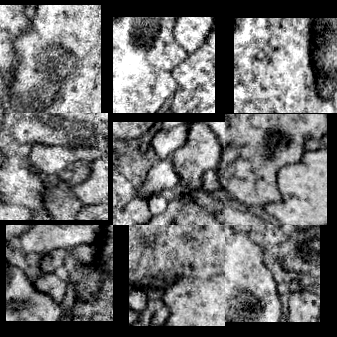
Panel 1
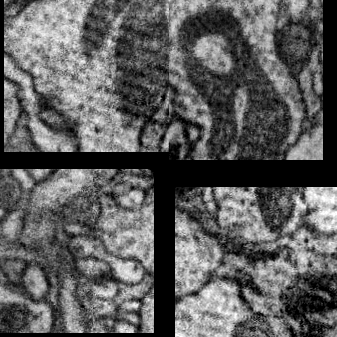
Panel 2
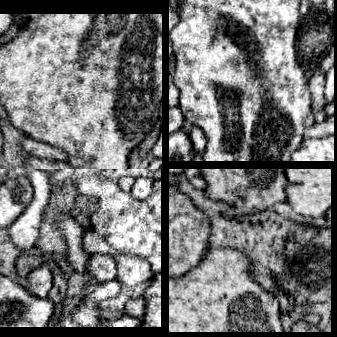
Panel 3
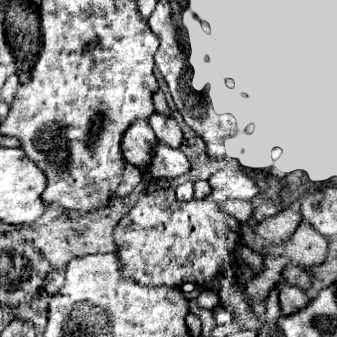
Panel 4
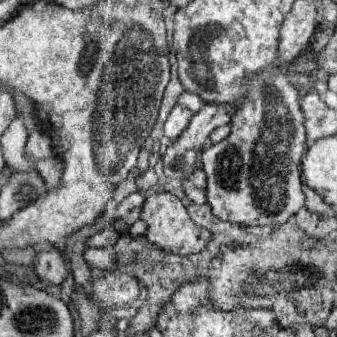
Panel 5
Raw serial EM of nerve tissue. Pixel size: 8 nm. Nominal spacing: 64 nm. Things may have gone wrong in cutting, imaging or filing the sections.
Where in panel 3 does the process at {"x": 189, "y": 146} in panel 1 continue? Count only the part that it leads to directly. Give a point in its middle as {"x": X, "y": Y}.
{"x": 199, "y": 141}

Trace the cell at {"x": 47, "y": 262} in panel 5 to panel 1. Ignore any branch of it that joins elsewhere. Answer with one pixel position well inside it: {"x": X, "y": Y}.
{"x": 50, "y": 284}

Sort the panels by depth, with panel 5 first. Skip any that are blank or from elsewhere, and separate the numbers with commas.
5, 2, 3, 4, 1

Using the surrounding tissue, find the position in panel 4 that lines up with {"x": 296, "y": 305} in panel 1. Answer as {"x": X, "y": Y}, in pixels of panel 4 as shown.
{"x": 27, "y": 330}

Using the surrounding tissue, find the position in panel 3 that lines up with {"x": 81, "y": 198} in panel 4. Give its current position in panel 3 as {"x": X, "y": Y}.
{"x": 245, "y": 190}

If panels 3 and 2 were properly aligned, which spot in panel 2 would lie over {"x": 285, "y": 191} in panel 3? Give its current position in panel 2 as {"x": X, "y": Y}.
{"x": 299, "y": 216}

